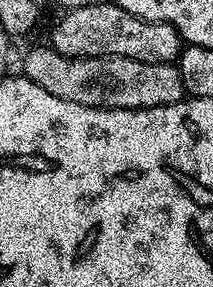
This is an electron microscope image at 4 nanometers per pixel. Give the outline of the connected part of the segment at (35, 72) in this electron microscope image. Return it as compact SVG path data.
M45 43L26 55L23 76L31 79L31 83L39 83L43 91L51 91L51 95L59 95L59 99L67 99L71 103L83 103L87 107L96 109L150 109L179 103L187 97L183 87L183 75L176 64L139 63L135 59L122 57L64 57Z

